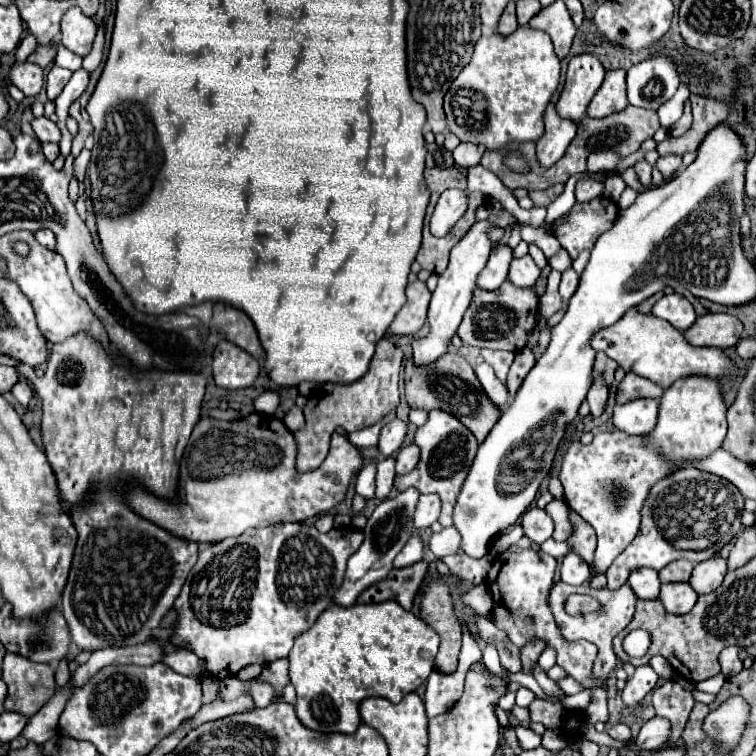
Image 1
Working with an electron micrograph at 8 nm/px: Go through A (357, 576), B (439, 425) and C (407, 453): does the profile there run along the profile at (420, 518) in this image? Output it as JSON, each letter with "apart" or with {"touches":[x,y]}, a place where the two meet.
{"A":{"touches":[414,511]},"B":{"touches":[440,502]},"C":"apart"}

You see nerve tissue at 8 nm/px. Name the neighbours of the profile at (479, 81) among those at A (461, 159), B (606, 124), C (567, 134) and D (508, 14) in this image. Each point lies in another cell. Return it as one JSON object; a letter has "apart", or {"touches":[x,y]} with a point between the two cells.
{"A":{"touches":[475,143]},"B":{"touches":[496,148]},"C":{"touches":[543,122]},"D":{"touches":[509,33]}}

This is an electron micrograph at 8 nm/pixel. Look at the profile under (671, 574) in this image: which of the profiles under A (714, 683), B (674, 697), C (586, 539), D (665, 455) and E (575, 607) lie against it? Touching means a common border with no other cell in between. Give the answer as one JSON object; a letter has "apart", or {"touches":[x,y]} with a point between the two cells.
{"A":"apart","B":"apart","C":"apart","D":"apart","E":"apart"}

